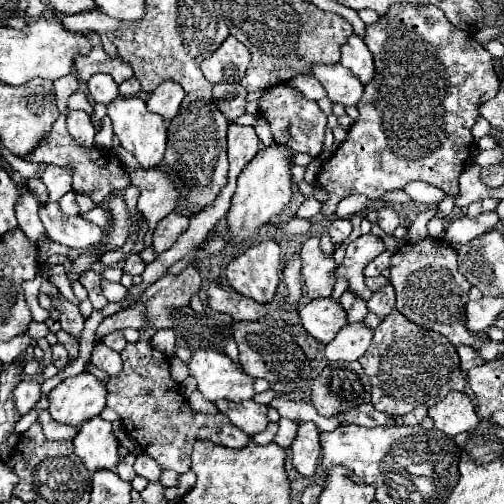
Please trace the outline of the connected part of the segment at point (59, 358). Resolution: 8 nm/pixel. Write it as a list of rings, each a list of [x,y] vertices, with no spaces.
[[[56,343],[56,345],[52,347],[52,357],[54,357],[52,363],[54,363],[60,371],[62,371],[62,369],[68,365],[68,361],[70,361],[70,359],[68,359],[68,351],[66,351],[66,347],[64,347],[62,343]]]

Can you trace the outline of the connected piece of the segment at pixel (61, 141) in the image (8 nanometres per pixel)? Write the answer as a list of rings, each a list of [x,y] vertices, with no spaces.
[[[64,115],[58,117],[52,131],[44,137],[42,143],[38,143],[32,153],[22,157],[24,161],[32,163],[46,163],[46,165],[58,165],[58,167],[70,167],[72,169],[72,191],[80,195],[88,195],[96,205],[102,205],[110,193],[124,191],[130,185],[130,177],[126,169],[122,167],[120,159],[110,149],[98,149],[98,147],[82,147],[78,145],[70,133],[66,133],[66,121]]]

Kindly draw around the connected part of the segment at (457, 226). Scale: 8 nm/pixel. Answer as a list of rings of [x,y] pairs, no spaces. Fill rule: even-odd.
[[[490,211],[490,213],[480,213],[478,217],[470,219],[470,217],[458,217],[454,219],[448,229],[446,229],[446,241],[450,245],[464,245],[468,243],[470,239],[486,233],[486,231],[492,231],[498,223],[498,215],[496,211]]]

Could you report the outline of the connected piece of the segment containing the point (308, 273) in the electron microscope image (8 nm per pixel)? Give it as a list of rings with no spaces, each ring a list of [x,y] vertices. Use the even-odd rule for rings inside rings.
[[[310,237],[300,251],[302,257],[302,277],[304,277],[304,289],[306,297],[320,299],[330,297],[334,289],[334,269],[338,267],[332,255],[326,255],[320,249],[320,239]]]

